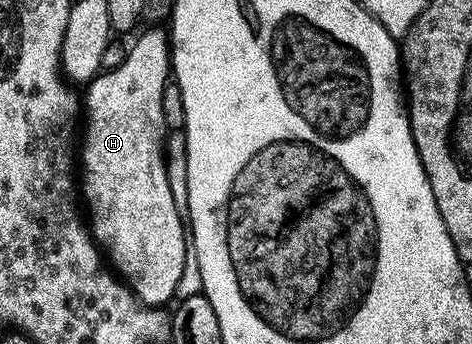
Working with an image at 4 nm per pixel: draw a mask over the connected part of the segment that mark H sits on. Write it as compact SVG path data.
M148 28L148 31L128 46L128 55L118 68L105 70L96 75L87 83L88 95L82 98L82 114L88 123L82 126L82 141L78 146L78 186L82 191L82 202L86 207L87 217L90 219L90 229L93 238L96 239L101 251L106 255L107 261L114 267L115 273L122 276L128 287L136 293L136 298L146 306L167 307L176 298L178 279L182 276L182 268L190 256L190 238L186 233L186 222L181 210L174 204L174 192L170 192L170 180L166 180L166 164L164 163L164 143L166 141L166 127L162 116L162 92L170 84L172 72L172 48L170 34L164 28Z

